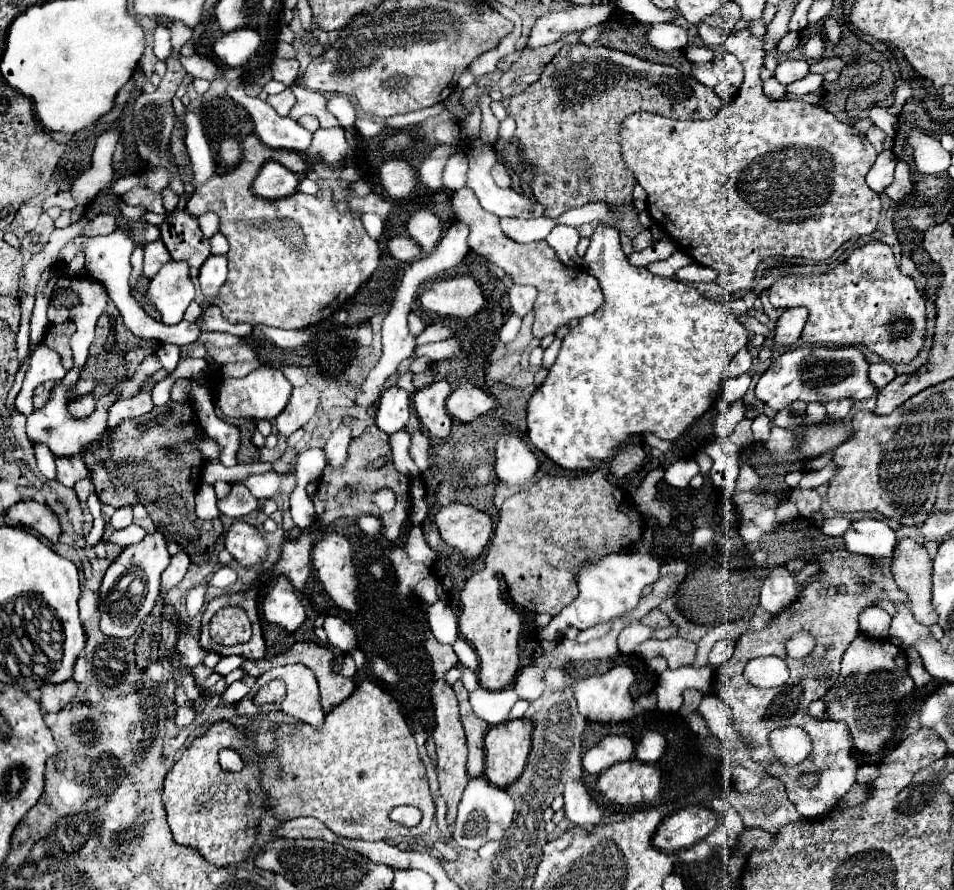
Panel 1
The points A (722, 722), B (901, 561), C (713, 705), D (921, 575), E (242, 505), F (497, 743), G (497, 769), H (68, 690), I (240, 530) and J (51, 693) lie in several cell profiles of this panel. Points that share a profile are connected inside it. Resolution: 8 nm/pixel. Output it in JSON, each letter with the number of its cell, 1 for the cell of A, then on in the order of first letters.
{"A":1,"B":2,"C":1,"D":2,"E":3,"F":4,"G":4,"H":5,"I":6,"J":5}

